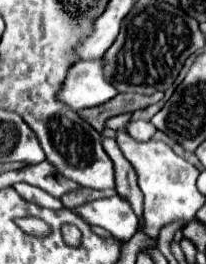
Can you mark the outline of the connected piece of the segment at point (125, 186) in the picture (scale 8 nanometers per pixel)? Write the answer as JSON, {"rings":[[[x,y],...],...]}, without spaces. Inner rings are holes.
{"rings":[[[105,137],[103,139],[103,147],[105,147],[107,155],[111,157],[111,161],[115,165],[117,193],[121,197],[127,197],[131,207],[133,207],[133,211],[137,213],[137,217],[141,217],[143,195],[141,195],[141,189],[137,187],[137,173],[133,171],[133,165],[121,155],[121,149],[117,147],[117,143],[113,143],[113,137]]]}

